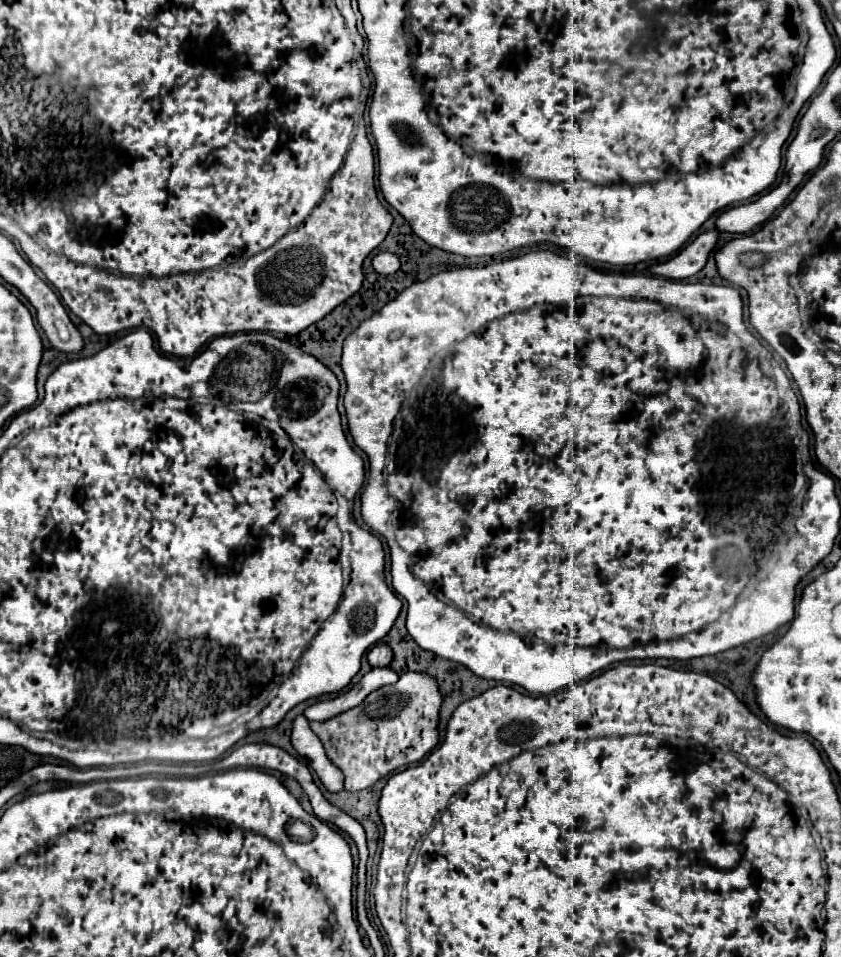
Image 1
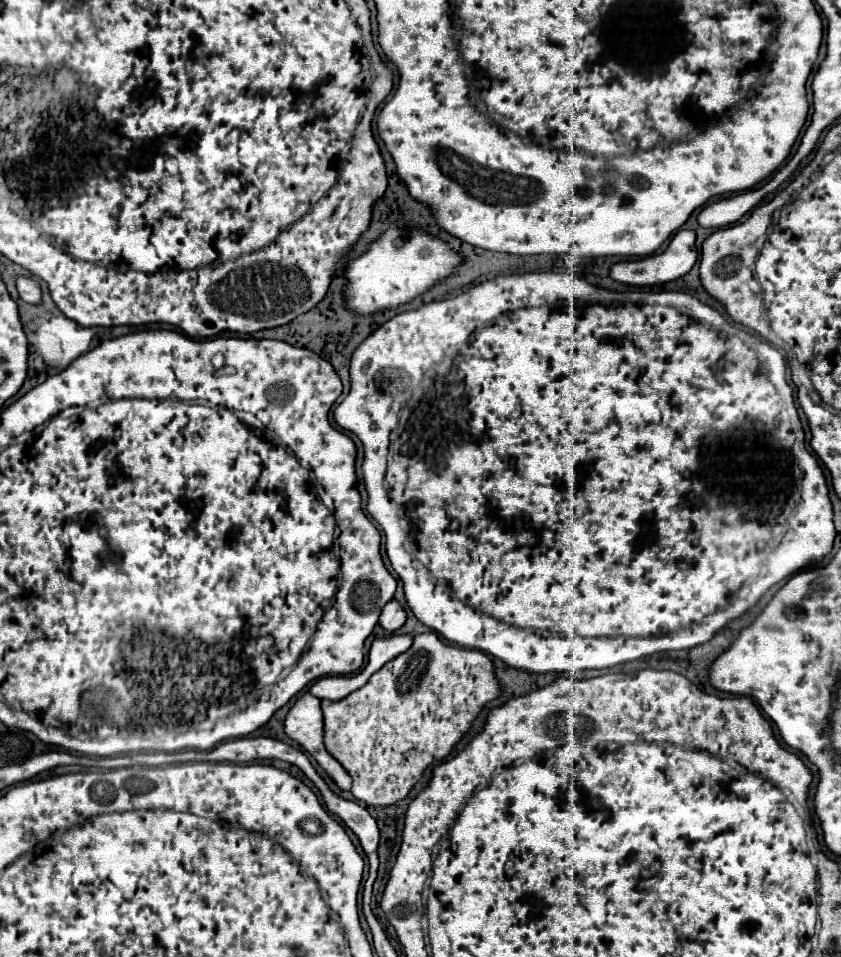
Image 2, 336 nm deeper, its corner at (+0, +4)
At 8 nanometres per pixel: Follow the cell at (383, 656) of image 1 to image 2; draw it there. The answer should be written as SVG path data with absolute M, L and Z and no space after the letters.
M391 599L385 607L383 607L383 613L379 617L379 625L385 629L385 631L397 631L403 623L405 623L407 615L405 615L405 609L399 605L397 599Z

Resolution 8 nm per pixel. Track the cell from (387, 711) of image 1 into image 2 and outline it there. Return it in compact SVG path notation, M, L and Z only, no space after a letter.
M433 631L415 635L413 645L397 659L389 661L361 691L347 695L341 701L323 701L327 751L347 769L353 779L351 793L367 805L393 805L407 797L411 787L423 777L425 769L443 761L453 747L467 735L481 709L501 695L501 683L495 675L493 661L477 651L463 649L441 641Z

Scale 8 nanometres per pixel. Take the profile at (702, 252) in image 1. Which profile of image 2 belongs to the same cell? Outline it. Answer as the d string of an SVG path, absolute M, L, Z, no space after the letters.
M681 229L677 231L677 235L671 239L671 243L667 245L667 249L663 253L653 253L649 257L643 259L635 259L635 261L619 261L611 267L609 275L625 285L637 285L637 287L651 287L651 285L663 285L667 281L675 281L679 277L683 277L697 261L697 253L695 253L695 233Z

